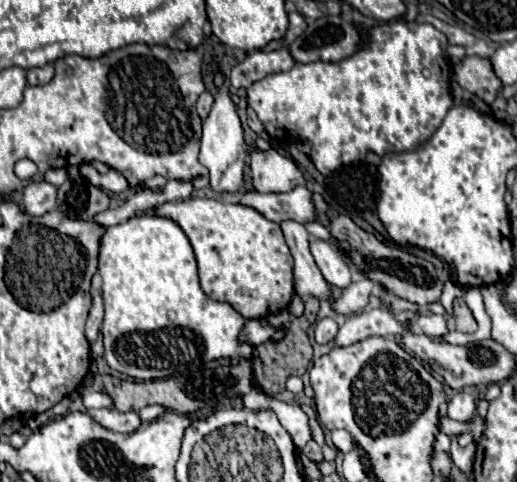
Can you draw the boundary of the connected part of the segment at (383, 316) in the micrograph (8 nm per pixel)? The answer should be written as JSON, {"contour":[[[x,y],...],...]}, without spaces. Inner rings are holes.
{"contour":[[[376,308],[346,318],[346,322],[340,326],[334,338],[334,346],[350,346],[368,336],[396,336],[402,332],[404,326],[398,320],[394,320],[390,310]]]}

